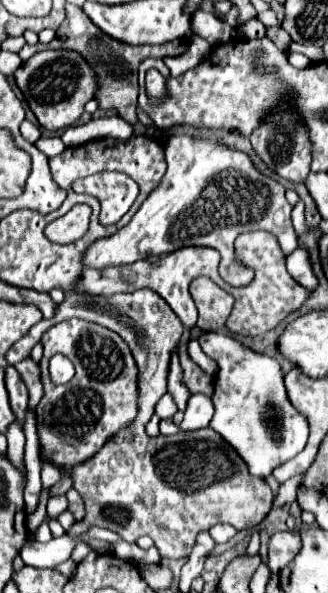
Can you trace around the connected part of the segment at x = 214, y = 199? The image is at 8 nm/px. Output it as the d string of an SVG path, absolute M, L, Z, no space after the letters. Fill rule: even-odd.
M178 134L166 140L166 162L168 172L162 178L160 186L144 200L144 204L138 208L138 212L132 216L132 220L118 230L114 236L108 236L104 240L94 242L84 256L84 264L88 268L108 268L116 264L132 264L136 260L148 260L158 258L160 254L168 254L176 248L184 246L212 246L220 252L224 260L224 268L220 270L220 276L230 286L248 286L254 279L254 271L240 262L236 262L234 256L234 240L242 232L248 230L266 230L278 236L278 242L286 256L294 252L298 246L296 230L290 222L290 210L292 206L286 202L284 186L276 182L274 178L264 176L252 162L248 154L238 152L236 148L228 148L226 144L220 144L212 138L196 138L190 134Z

